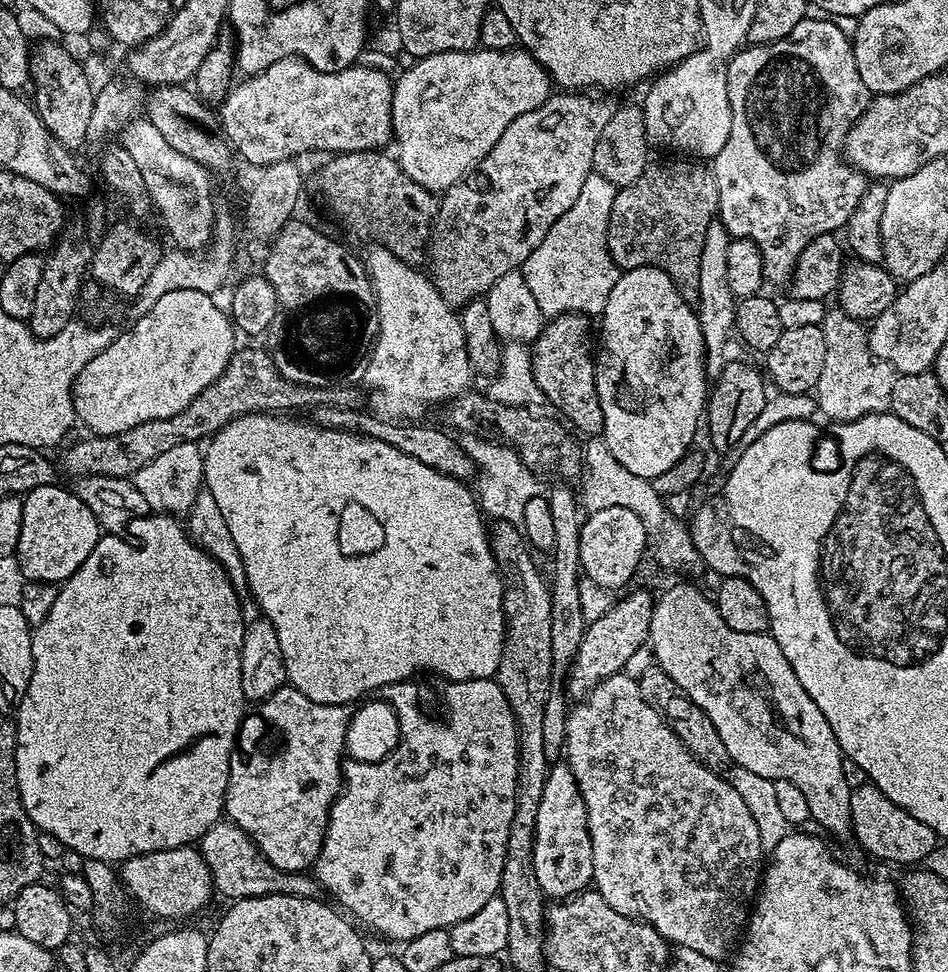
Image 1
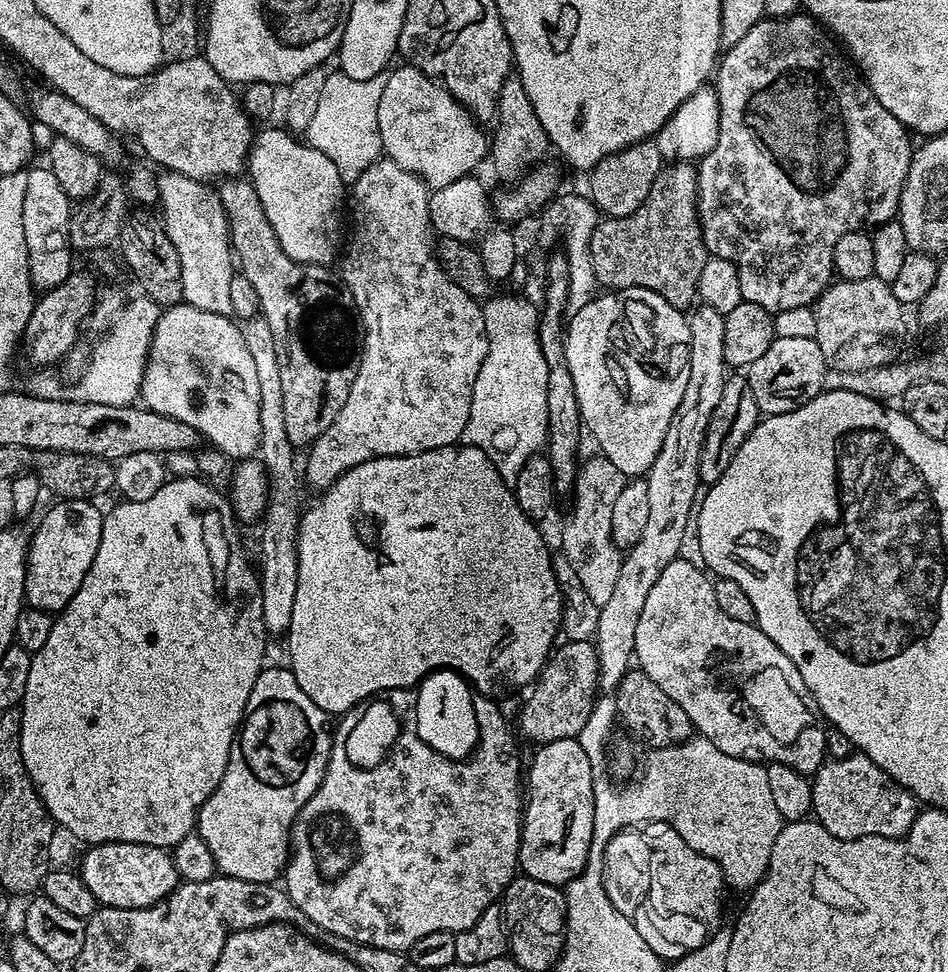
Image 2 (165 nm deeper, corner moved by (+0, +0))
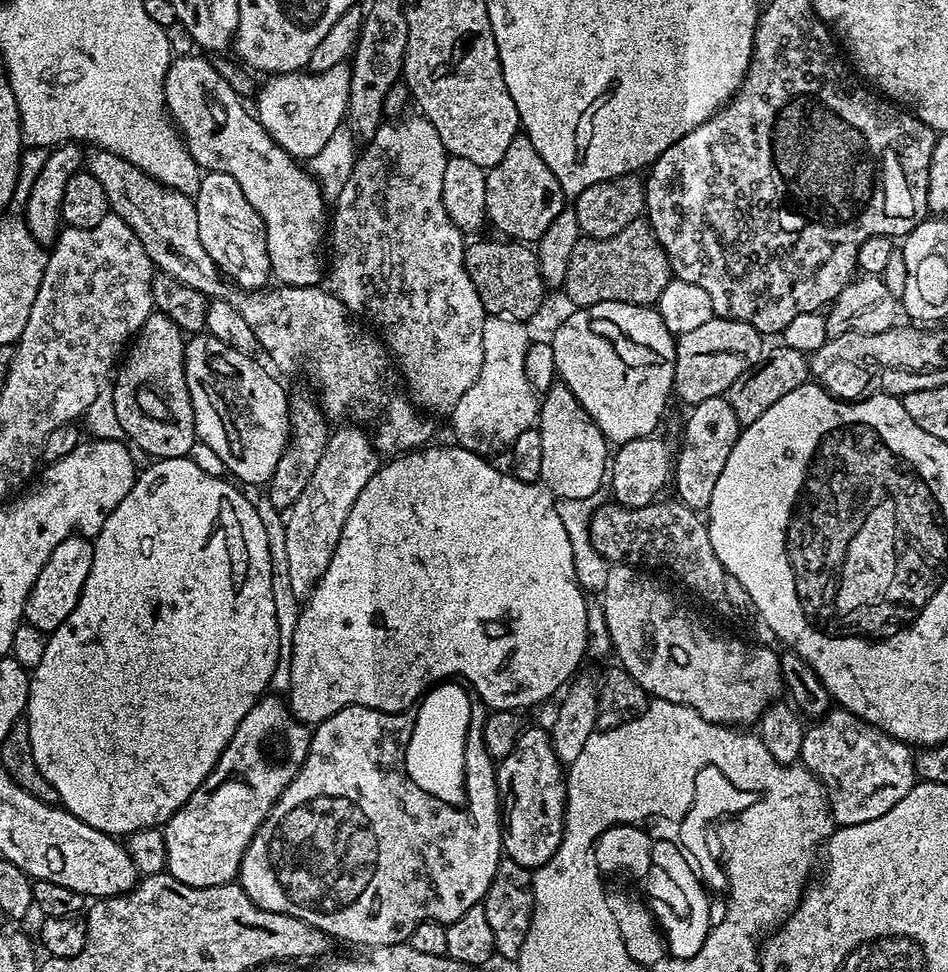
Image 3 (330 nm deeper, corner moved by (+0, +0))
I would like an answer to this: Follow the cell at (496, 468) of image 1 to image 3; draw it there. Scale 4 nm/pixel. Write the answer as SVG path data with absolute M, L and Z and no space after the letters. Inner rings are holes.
M488 316L485 319L482 326L482 370L474 386L470 386L470 390L466 390L462 398L458 398L458 406L450 413L452 428L456 431L455 443L459 447L468 448L485 458L492 458L495 457L495 452L500 452L503 448L504 451L511 449L514 438L518 438L522 430L530 430L537 423L541 401L526 378L526 350L530 343L528 327L527 323L507 320L501 316Z

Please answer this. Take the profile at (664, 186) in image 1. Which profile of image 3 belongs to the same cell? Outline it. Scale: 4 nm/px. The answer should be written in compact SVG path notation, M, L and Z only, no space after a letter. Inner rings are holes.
M647 219L630 222L626 230L618 230L614 238L595 240L589 236L577 239L570 254L570 266L562 285L576 308L589 308L598 302L630 302L655 305L662 290L673 280L666 250L658 242Z

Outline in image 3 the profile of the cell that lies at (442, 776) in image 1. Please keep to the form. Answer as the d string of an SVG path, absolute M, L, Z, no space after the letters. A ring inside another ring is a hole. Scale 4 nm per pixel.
M352 704L349 708L338 710L321 724L315 725L312 741L308 747L308 756L300 768L300 773L286 786L286 790L277 798L274 807L264 817L262 826L254 834L250 846L240 863L238 883L246 890L246 894L262 910L274 910L278 914L290 914L294 918L302 918L302 922L310 922L318 930L337 941L349 940L352 944L364 944L365 949L381 948L392 944L403 944L414 934L414 926L427 920L436 920L439 924L450 925L466 910L481 903L484 895L490 890L490 882L494 882L494 874L502 859L502 805L500 791L496 785L496 764L486 750L486 742L482 738L482 726L488 717L489 709L484 706L473 707L466 738L463 739L463 768L461 768L460 800L444 800L444 790L439 787L420 786L410 770L408 770L408 752L410 740L414 740L415 730L412 728L414 716L411 711L379 712L366 706Z

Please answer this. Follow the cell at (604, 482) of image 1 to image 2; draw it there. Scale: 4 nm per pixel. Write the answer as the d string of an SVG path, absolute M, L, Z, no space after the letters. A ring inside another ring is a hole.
M593 454L586 461L583 459L577 467L572 508L560 534L560 554L570 562L574 574L581 579L586 594L598 606L606 604L618 582L622 556L610 534L611 515L614 512L614 502L618 500L627 481L628 478L604 456Z

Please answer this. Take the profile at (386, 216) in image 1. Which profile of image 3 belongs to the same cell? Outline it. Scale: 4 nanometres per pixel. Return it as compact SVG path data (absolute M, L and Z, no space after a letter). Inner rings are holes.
M495 239L476 240L473 244L471 241L465 247L466 274L470 274L470 282L474 282L474 290L478 290L478 298L482 298L482 306L488 316L531 321L531 316L543 306L544 292L546 293L536 253L527 243Z

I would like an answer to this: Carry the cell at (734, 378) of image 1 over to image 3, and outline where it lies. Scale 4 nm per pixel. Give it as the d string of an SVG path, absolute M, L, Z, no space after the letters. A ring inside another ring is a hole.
M724 396L706 398L702 402L691 405L688 421L684 424L684 437L680 440L680 453L674 456L674 467L670 475L671 483L676 483L675 499L687 508L707 510L710 498L714 498L714 485L717 484L726 458L730 458L730 450L738 442L742 426L738 422L738 414L734 414L734 406Z

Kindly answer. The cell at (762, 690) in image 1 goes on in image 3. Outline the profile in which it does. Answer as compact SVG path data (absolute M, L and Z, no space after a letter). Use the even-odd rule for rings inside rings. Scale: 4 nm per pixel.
M630 564L611 565L602 593L604 621L608 627L611 651L616 652L624 671L630 673L634 682L642 686L649 697L691 706L702 718L715 724L729 726L752 726L759 721L768 705L779 701L785 691L780 673L780 658L768 648L735 640L732 636L719 636L703 628L694 617L667 592L647 580L641 569Z

